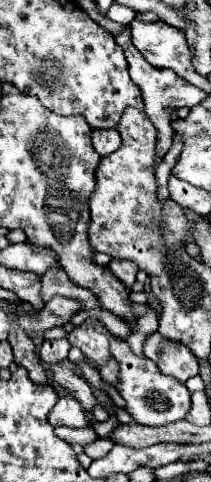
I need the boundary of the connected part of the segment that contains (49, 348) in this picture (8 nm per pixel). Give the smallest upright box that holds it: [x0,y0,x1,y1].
[39,339,71,365]

